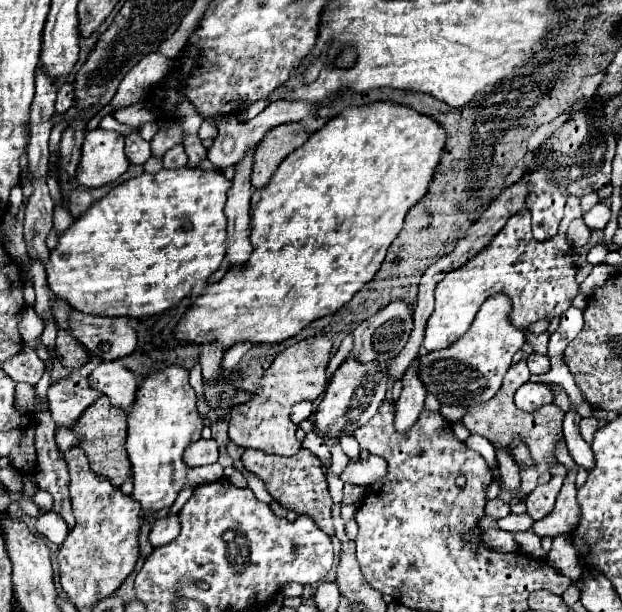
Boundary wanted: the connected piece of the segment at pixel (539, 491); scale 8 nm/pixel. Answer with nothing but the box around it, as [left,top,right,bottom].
[526,464,566,520]

